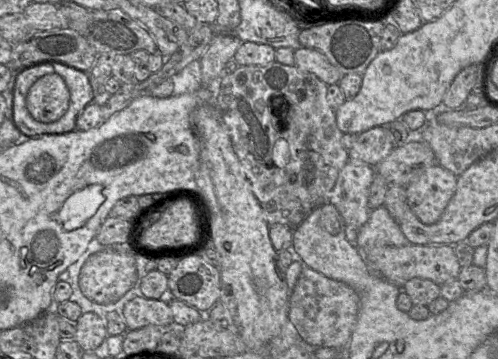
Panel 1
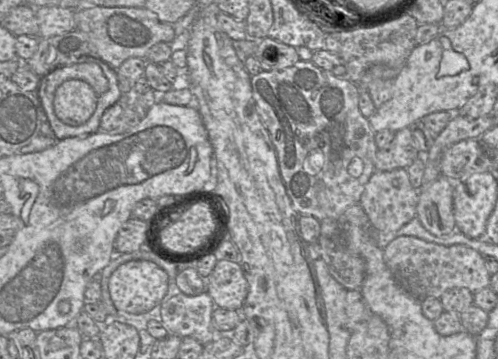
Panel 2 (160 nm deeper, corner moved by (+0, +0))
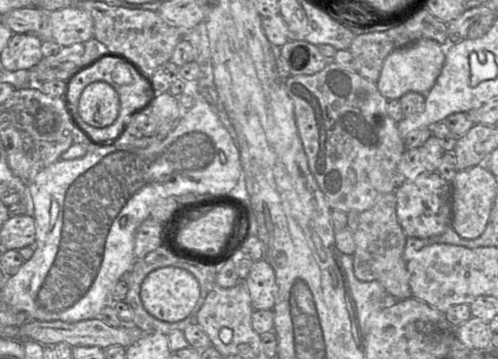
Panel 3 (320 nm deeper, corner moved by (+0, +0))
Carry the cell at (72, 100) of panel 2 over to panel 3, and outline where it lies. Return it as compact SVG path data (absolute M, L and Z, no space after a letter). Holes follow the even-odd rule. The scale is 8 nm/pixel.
M105 82L87 85L79 97L79 117L95 128L113 124L119 115L119 109L120 102L116 90Z

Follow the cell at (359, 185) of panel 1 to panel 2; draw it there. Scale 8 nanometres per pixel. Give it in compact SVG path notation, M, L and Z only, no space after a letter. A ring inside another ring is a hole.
M405 169L392 171L376 171L368 183L359 201L365 211L369 226L376 234L389 234L402 228L416 217L420 190L414 188Z

